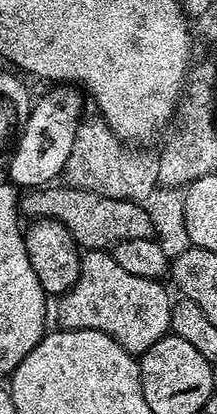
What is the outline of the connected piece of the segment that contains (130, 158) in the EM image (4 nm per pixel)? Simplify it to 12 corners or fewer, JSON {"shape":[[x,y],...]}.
{"shape":[[82,118],[68,186],[144,204],[158,156]]}

